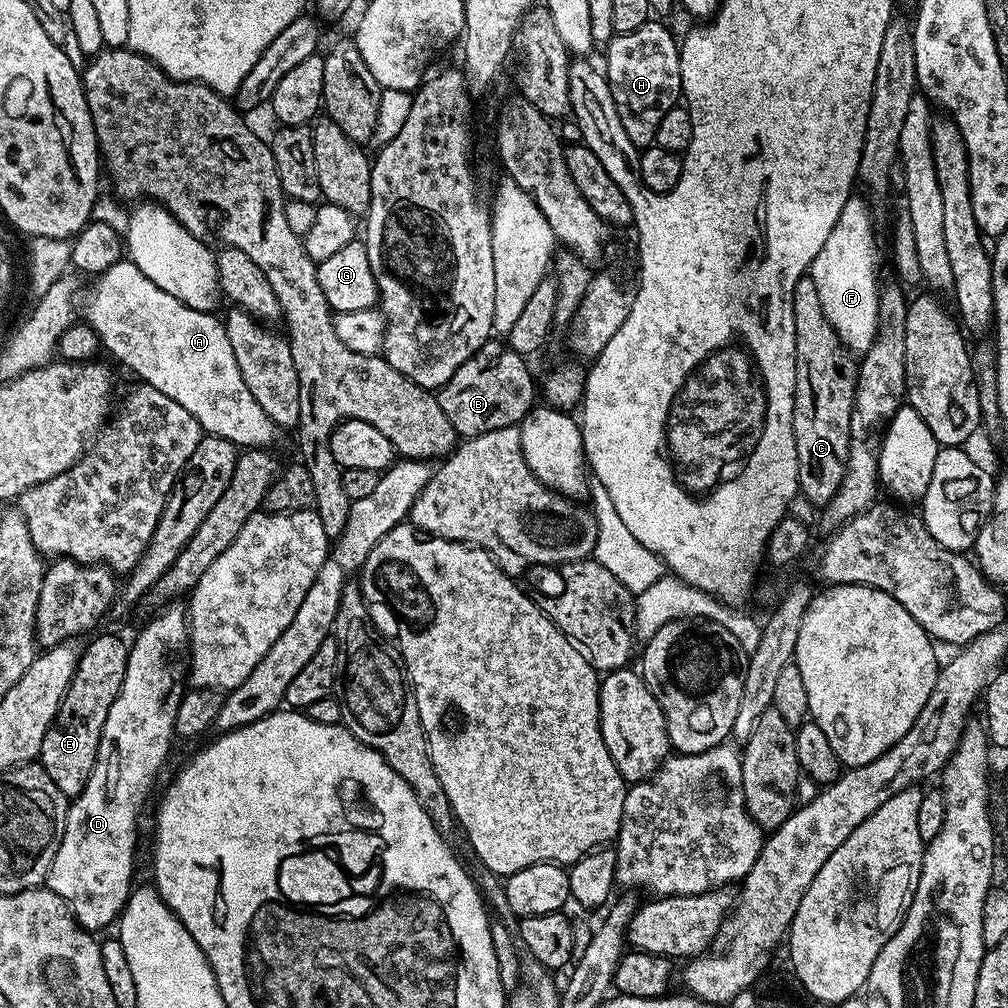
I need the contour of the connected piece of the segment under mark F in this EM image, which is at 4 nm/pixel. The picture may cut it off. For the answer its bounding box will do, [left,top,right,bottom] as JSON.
[810,194,882,354]

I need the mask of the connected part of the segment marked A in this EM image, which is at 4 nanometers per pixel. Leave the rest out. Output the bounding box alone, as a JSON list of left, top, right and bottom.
[82,258,278,450]

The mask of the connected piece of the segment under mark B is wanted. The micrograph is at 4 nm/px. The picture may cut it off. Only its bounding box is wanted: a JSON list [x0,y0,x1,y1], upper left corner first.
[435,338,538,438]

